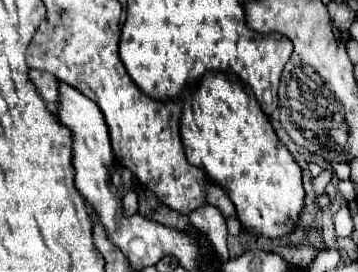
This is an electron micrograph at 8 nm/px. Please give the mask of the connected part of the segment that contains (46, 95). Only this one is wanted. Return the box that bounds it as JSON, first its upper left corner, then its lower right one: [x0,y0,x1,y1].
[29,70,57,102]

